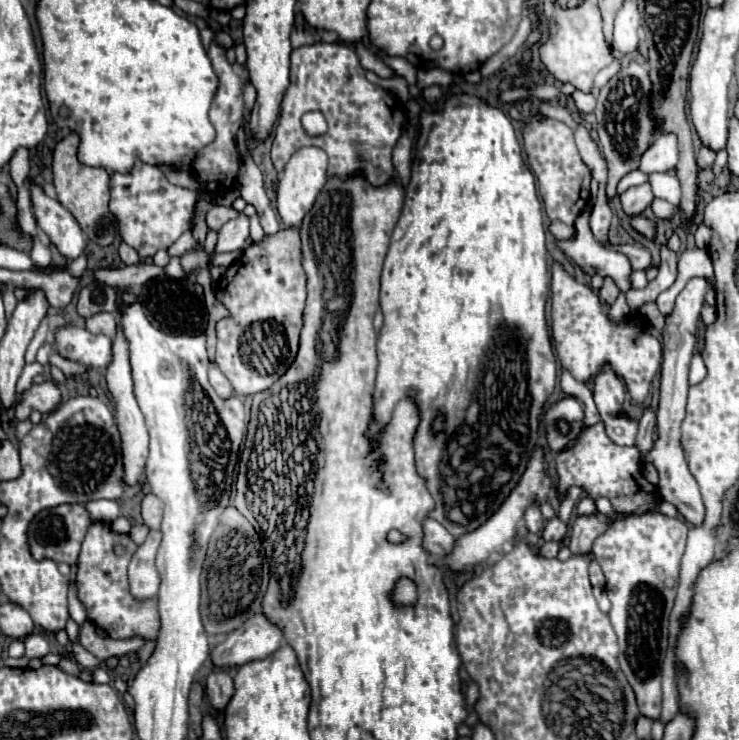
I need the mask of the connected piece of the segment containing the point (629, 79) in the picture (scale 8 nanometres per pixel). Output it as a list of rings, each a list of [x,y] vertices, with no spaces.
[[[628,62],[620,68],[620,72],[610,78],[610,82],[600,90],[596,102],[596,130],[598,142],[602,146],[604,158],[608,162],[608,182],[606,182],[606,196],[612,200],[616,196],[618,180],[638,168],[638,160],[644,150],[650,146],[656,122],[648,118],[648,94],[650,94],[650,78],[646,66],[638,62]]]

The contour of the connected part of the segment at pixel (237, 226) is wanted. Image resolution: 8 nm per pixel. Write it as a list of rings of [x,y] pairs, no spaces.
[[[230,220],[218,230],[218,244],[216,252],[236,252],[246,250],[250,246],[250,220]]]

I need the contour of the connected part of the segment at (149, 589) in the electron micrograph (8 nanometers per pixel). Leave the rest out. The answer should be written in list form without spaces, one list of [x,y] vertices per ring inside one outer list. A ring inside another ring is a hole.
[[[150,532],[146,542],[138,546],[136,554],[130,560],[128,566],[128,578],[130,578],[130,592],[132,596],[144,600],[144,598],[154,598],[160,588],[160,576],[156,568],[156,554],[162,542],[160,532]]]

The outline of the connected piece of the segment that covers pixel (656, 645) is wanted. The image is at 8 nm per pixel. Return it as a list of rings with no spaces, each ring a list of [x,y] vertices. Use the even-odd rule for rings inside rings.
[[[660,512],[626,516],[614,520],[610,528],[596,538],[594,558],[606,576],[606,594],[612,602],[610,620],[618,632],[620,668],[636,692],[640,714],[656,720],[662,702],[662,660],[668,648],[668,618],[678,590],[680,560],[686,550],[688,526],[680,518],[668,518]]]

